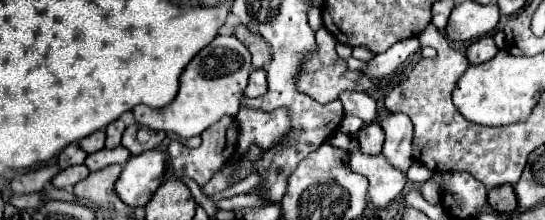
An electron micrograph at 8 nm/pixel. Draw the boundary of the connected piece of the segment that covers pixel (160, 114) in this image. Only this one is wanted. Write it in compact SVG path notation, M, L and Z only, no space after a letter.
M218 35L184 69L184 73L180 77L178 95L170 105L166 105L162 109L138 105L132 109L132 113L140 125L146 125L150 129L162 129L166 133L172 131L184 139L200 135L204 129L208 129L220 117L224 117L224 115L236 117L250 73L252 73L250 51L234 35Z

